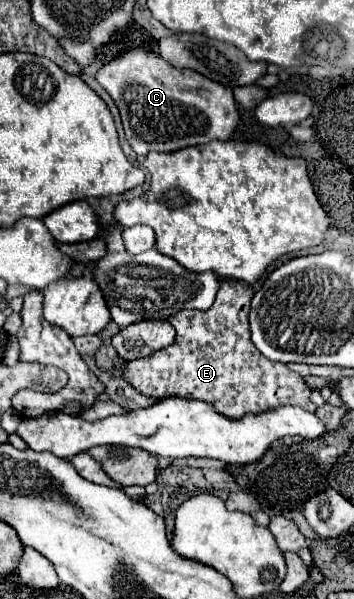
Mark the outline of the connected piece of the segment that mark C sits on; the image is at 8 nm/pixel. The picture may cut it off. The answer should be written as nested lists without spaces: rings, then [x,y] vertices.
[[[141,48],[129,50],[97,72],[97,82],[115,100],[129,146],[137,156],[147,152],[175,152],[211,140],[229,140],[239,124],[233,90],[195,70],[169,66],[161,56]]]

